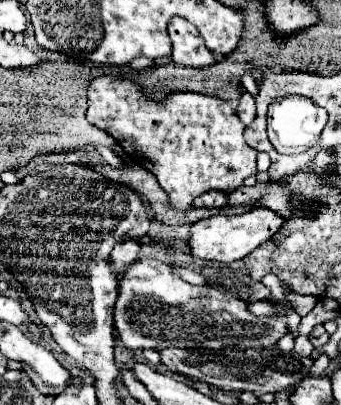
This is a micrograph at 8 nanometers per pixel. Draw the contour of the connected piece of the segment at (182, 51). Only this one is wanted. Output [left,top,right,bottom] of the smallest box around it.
[169,17,215,65]

